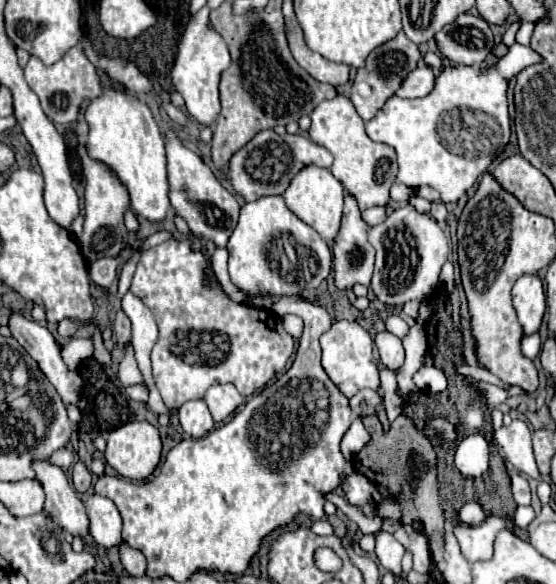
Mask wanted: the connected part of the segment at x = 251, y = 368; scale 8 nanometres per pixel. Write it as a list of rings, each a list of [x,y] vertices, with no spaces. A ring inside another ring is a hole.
[[[198,236],[198,240],[207,248],[207,258],[202,252],[194,252],[194,248],[190,248],[190,240],[186,238],[166,240],[158,246],[144,250],[138,258],[134,280],[130,286],[130,290],[154,312],[158,324],[160,336],[154,344],[154,350],[150,352],[152,374],[156,380],[156,388],[170,410],[180,408],[188,400],[202,398],[206,390],[216,382],[232,382],[238,392],[248,398],[254,392],[262,390],[274,374],[284,370],[286,362],[294,352],[294,338],[282,328],[282,320],[272,310],[236,304],[224,294],[210,262],[216,244],[202,236]]]

